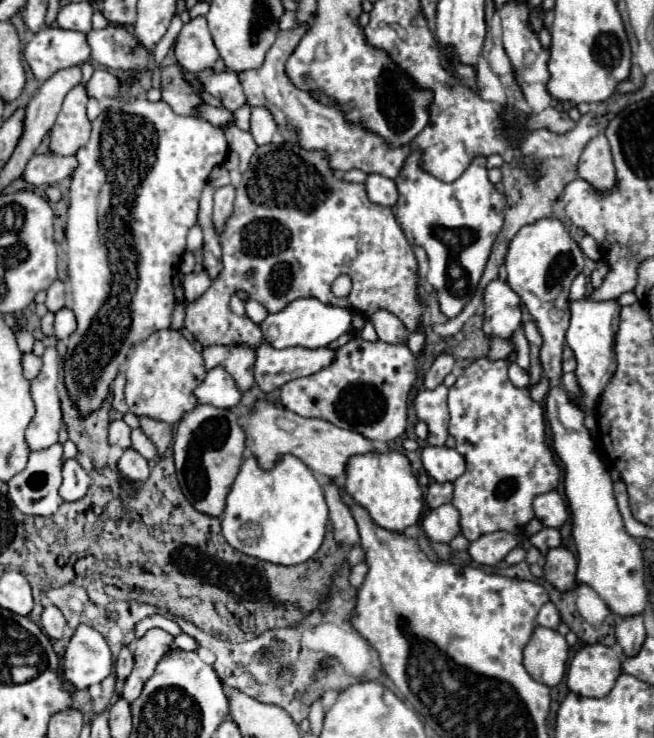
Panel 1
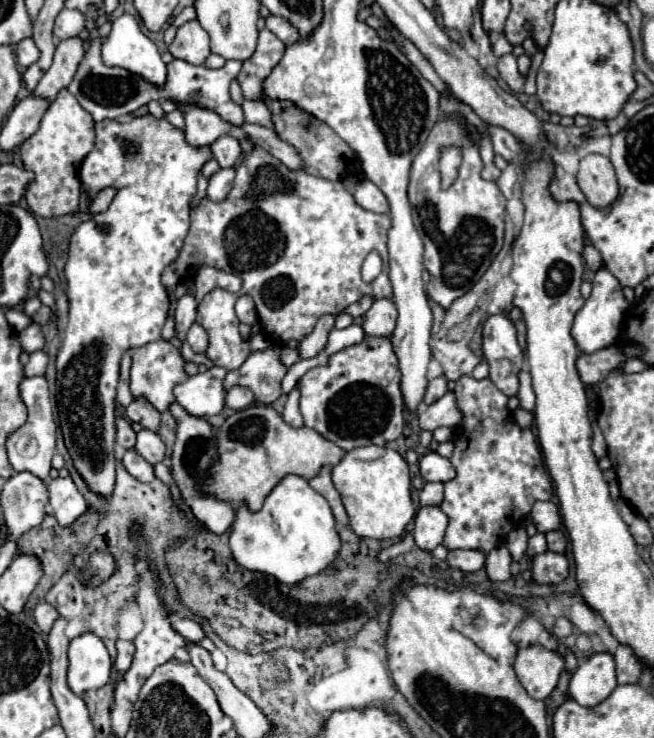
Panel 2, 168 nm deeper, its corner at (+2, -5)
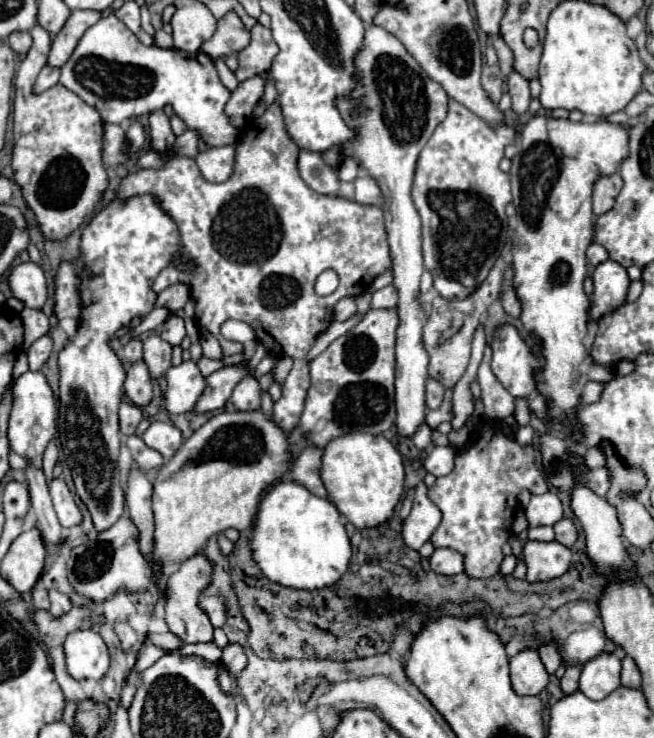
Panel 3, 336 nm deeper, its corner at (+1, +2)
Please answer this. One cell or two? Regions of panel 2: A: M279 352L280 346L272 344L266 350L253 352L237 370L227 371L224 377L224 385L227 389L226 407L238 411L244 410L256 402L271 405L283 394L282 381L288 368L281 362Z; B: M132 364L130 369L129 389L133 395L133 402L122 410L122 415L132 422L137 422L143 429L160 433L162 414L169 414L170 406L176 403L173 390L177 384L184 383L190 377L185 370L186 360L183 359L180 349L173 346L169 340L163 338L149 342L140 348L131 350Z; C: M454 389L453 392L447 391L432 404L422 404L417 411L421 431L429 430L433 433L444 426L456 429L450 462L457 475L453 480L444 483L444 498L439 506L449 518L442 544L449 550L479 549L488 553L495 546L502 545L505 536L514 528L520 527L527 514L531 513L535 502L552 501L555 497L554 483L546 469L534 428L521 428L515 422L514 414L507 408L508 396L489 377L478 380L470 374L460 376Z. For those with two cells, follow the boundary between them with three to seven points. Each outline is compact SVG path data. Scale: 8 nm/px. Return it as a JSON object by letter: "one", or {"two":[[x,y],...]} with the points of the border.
{"A":{"two":[[227,391],[233,385],[240,384],[248,387],[257,401]]},"B":{"two":[[134,399],[144,399],[161,414]]},"C":{"two":[[453,391],[456,407],[461,415],[456,429]]}}

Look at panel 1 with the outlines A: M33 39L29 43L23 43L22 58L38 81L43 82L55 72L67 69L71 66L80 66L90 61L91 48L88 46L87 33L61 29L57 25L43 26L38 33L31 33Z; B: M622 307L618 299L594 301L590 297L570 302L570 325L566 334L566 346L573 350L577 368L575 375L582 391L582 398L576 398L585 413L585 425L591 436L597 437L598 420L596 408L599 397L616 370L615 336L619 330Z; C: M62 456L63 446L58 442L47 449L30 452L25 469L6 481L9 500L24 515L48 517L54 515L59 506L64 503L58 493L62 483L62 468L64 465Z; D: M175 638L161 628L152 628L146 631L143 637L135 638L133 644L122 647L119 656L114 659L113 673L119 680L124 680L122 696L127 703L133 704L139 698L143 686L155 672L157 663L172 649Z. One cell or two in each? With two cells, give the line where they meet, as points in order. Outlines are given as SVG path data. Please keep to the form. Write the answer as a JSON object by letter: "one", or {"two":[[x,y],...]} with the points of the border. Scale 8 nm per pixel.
{"A":"one","B":"one","C":"one","D":{"two":[[131,645],[133,665],[124,680]]}}

